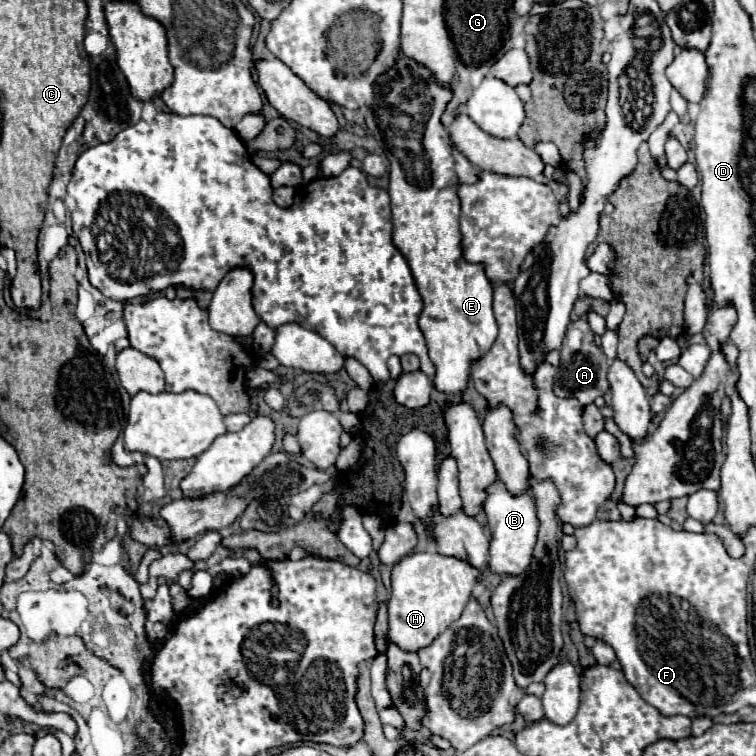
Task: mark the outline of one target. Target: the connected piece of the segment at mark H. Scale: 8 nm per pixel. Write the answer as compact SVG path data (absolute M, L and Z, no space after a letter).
M422 552L422 554L410 554L402 558L394 570L392 570L392 596L388 602L388 636L392 642L396 642L404 650L420 650L428 646L438 634L442 634L452 622L456 622L464 610L464 606L470 602L472 590L480 580L480 570L472 564L466 564L466 560L458 560L458 556L442 556L438 552Z

